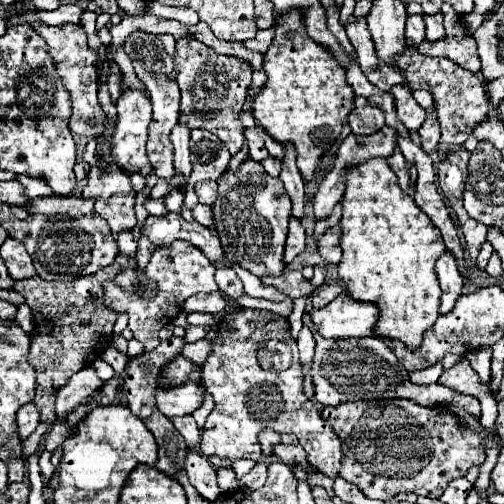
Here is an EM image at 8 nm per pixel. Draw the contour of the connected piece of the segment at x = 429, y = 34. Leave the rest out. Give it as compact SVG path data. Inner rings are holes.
M424 14L424 22L426 22L426 40L428 42L436 42L436 40L440 40L444 36L442 14L434 14L434 16Z

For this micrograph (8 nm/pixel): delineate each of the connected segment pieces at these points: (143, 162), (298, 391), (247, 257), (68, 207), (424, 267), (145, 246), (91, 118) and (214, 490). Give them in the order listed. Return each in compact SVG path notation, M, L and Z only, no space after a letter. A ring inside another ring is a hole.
M120 80L120 98L116 102L118 106L118 120L116 120L116 134L112 138L112 158L130 174L138 172L142 176L148 176L152 172L152 166L148 164L148 156L144 152L146 144L146 130L152 118L152 102L144 94L144 90L136 90L126 86Z
M236 308L228 312L216 330L216 338L212 340L212 350L202 364L202 384L214 396L214 410L210 412L202 440L200 452L220 458L260 458L258 432L268 428L276 432L296 434L302 448L308 454L310 466L318 468L318 472L336 478L340 470L340 440L336 440L334 430L326 420L318 414L316 406L302 392L302 370L298 362L296 342L290 338L288 320L268 310L252 310L252 308ZM268 338L278 338L290 344L294 360L292 366L284 372L266 372L260 368L256 360L256 350L260 342Z
M248 158L238 170L224 172L220 176L218 198L212 204L212 212L224 254L234 256L234 264L244 266L256 276L278 276L284 270L284 244L292 216L292 204L280 178L268 176L260 162Z
M50 196L36 198L26 206L26 212L34 214L68 214L72 218L84 216L94 210L94 198L76 198L76 196Z
M372 158L348 170L342 206L340 244L344 254L338 274L346 284L348 296L378 306L376 336L400 340L406 348L418 350L424 330L436 322L440 308L442 290L434 270L436 260L444 252L440 232L416 208L412 196L402 192L384 158Z
M140 236L140 240L138 240L138 250L136 250L136 264L138 264L138 268L144 268L146 264L148 264L148 260L150 260L150 252L154 252L156 250L156 246L148 240L148 236Z
M32 22L32 28L44 38L48 52L52 56L52 62L58 70L58 76L62 78L64 88L70 92L72 100L72 118L70 118L70 130L72 134L94 138L104 132L104 112L98 102L98 56L90 50L86 32L80 24L60 24L60 26L48 26L42 22Z
M188 452L188 468L186 468L190 484L196 492L206 500L214 502L220 496L220 488L216 484L216 470L212 464L198 452Z

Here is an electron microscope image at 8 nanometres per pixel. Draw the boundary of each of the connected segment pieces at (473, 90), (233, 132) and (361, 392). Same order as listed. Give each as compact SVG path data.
M406 46L400 54L396 54L394 60L396 60L396 66L406 74L408 86L412 90L418 90L422 84L426 84L434 96L438 124L440 124L440 132L442 132L442 138L438 144L440 158L444 158L448 154L448 148L452 144L464 144L466 138L472 134L472 130L490 116L490 104L486 100L486 86L484 86L482 78L460 68L454 60L428 58L428 56L422 56L412 46Z
M184 36L176 42L176 82L182 92L180 100L180 124L186 124L190 130L202 128L208 132L214 132L230 150L234 156L244 146L244 134L242 134L242 122L240 122L240 110L246 100L246 92L252 78L252 68L246 60L240 60L236 56L222 56L216 54L210 46L198 42L192 36Z
M304 312L304 324L308 324L314 332L316 354L312 360L312 380L314 380L314 396L322 406L338 406L344 402L356 400L386 400L386 398L408 398L420 406L438 406L438 404L454 404L466 408L470 412L480 412L480 402L474 396L458 394L442 384L416 386L408 380L406 368L396 360L392 348L380 338L322 338L310 320L310 314Z

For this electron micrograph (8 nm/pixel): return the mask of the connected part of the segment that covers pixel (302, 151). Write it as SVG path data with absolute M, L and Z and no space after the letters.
M298 12L276 18L276 36L264 54L264 70L268 82L252 104L254 118L276 142L296 148L298 170L304 182L312 182L320 158L338 140L354 104L352 88L344 80L346 70L304 32Z

